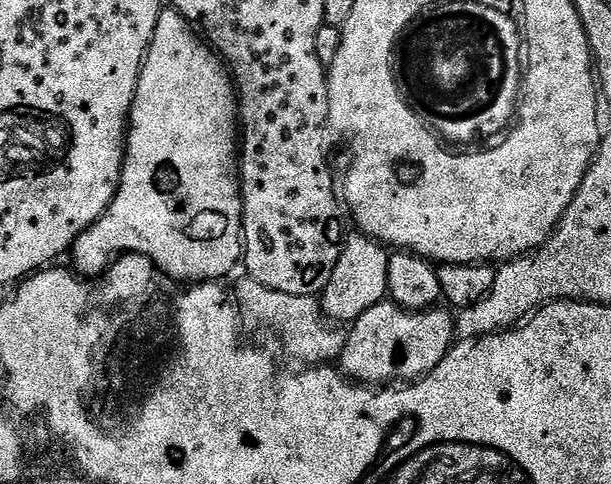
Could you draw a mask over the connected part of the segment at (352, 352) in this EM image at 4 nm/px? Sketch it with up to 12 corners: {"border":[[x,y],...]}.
{"border":[[386,298],[348,325],[340,371],[389,386],[426,376],[455,343],[445,306]]}

